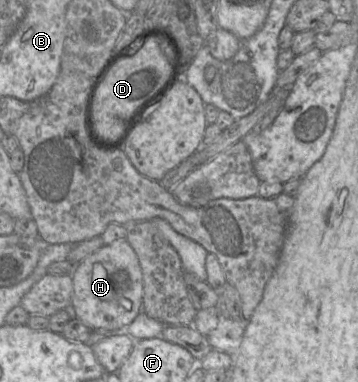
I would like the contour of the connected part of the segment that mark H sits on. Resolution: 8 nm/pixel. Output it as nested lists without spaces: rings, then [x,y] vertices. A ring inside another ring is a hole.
[[[126,239],[104,245],[79,262],[71,273],[76,317],[92,330],[126,328],[142,311],[143,276],[138,257]]]

